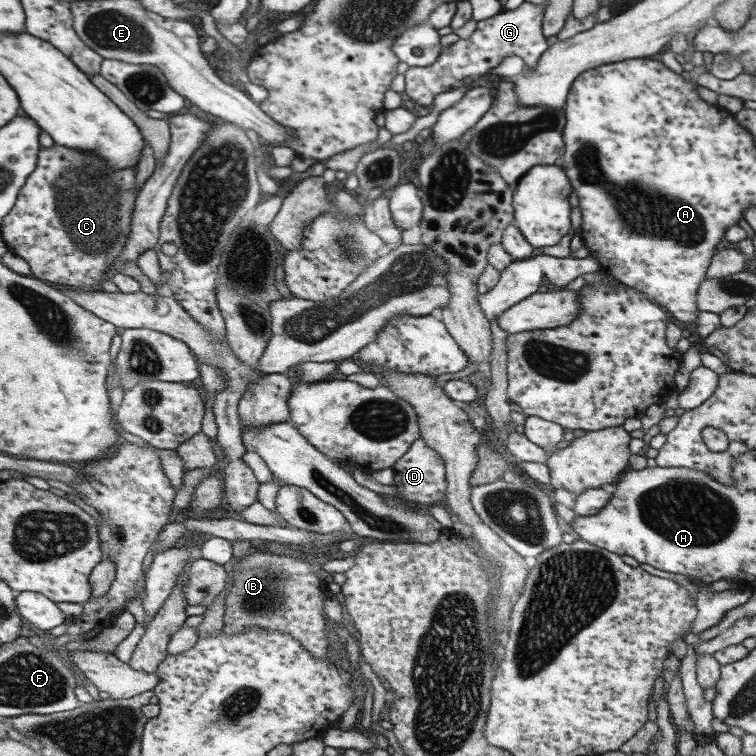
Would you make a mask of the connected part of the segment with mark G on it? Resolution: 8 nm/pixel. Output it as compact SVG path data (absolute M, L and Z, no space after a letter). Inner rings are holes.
M527 1L519 4L513 10L503 9L501 12L476 21L475 30L468 38L443 47L443 54L435 59L435 64L427 67L409 67L404 72L404 90L402 96L411 102L425 107L431 107L433 98L439 92L447 92L452 88L464 85L467 81L479 78L495 68L507 56L515 55L524 62L524 71L533 69L539 56L547 49L546 37L541 32L541 23L546 1L535 5Z

